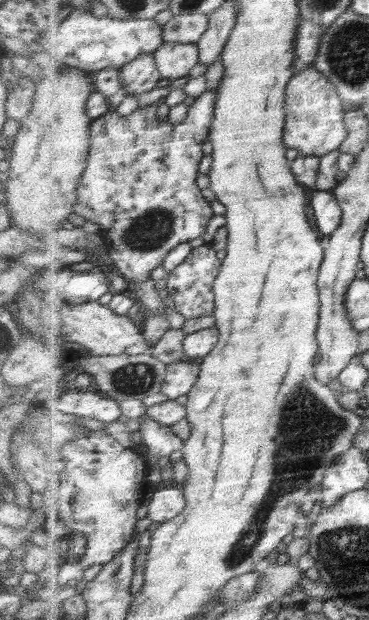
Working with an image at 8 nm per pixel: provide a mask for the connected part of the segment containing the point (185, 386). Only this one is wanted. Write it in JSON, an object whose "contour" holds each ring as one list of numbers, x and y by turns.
{"contour":[[190,359,171,364,162,392,173,400,181,396,188,396,196,385,201,372,202,366]]}

